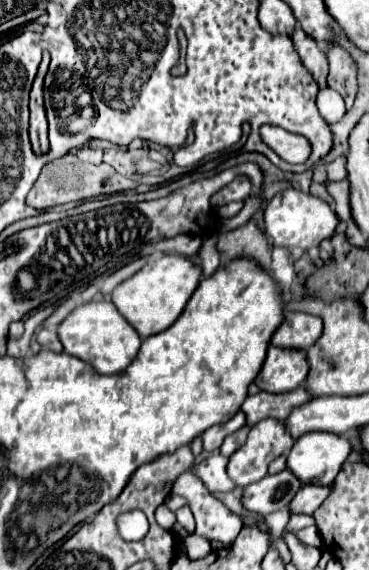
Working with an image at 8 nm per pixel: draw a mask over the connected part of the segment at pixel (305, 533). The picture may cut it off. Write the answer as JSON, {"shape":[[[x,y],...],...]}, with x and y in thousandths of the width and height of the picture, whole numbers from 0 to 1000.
{"shape":[[[846,921],[846,925],[829,925],[829,928],[813,928],[808,932],[808,946],[829,956],[851,956],[851,960],[873,960],[873,942],[862,935],[862,928]]]}

